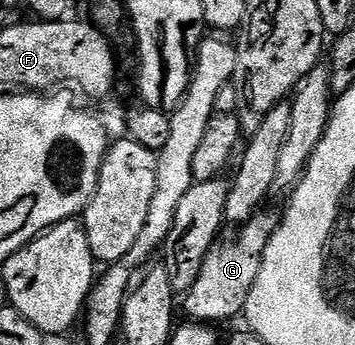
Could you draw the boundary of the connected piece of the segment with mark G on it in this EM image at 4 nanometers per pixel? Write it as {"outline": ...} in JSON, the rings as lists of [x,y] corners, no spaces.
{"outline":[[[259,210],[258,214],[253,215],[247,223],[241,224],[237,228],[238,240],[235,243],[225,243],[219,241],[212,245],[212,249],[208,249],[208,257],[204,257],[204,265],[200,269],[200,277],[196,277],[196,285],[192,285],[190,291],[185,292],[186,311],[191,320],[207,325],[218,325],[221,319],[234,319],[243,314],[246,310],[246,302],[248,301],[248,293],[252,289],[252,285],[256,285],[256,277],[262,268],[262,254],[268,245],[268,241],[272,237],[272,233],[278,230],[280,222],[277,214]]]}

